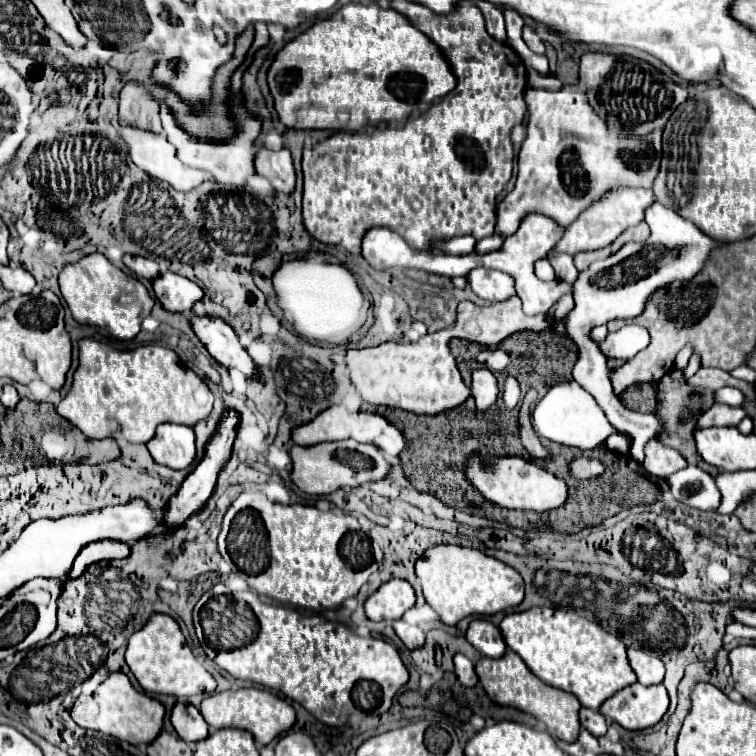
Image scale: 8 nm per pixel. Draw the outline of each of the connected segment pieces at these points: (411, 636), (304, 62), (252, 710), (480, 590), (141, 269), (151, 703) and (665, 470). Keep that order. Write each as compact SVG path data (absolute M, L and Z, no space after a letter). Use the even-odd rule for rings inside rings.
M404 620L394 622L394 632L406 644L408 650L416 650L416 648L420 648L424 644L424 632L420 628L416 628L416 626L408 626Z
M348 2L336 14L332 14L330 18L316 20L306 32L302 32L298 38L288 42L276 54L276 58L274 58L274 62L268 70L268 86L270 86L270 92L274 96L274 106L280 112L280 122L284 126L296 128L296 130L348 130L348 132L354 132L354 130L360 130L366 124L402 120L402 118L410 116L410 112L416 110L420 102L432 104L434 100L446 96L448 92L452 92L456 88L456 76L454 76L454 72L450 72L450 64L448 64L446 56L442 54L442 50L430 38L426 38L426 34L422 34L418 28L414 28L406 16L402 16L394 8L382 8L380 4L374 4L374 2L370 2L370 4Z
M240 688L234 692L220 692L202 700L200 712L212 728L242 728L254 736L260 746L270 744L276 736L290 730L296 722L296 712L282 698L260 688Z
M456 544L432 546L418 558L416 576L422 584L422 594L426 602L448 626L458 624L470 614L492 616L500 610L518 606L524 598L522 576L512 566L492 556L486 556L476 548L464 548Z
M126 254L124 256L124 264L138 276L146 278L146 280L154 280L158 274L160 274L160 266L150 260L150 258L142 258L142 256L130 256Z
M114 672L94 690L94 694L80 696L76 700L72 708L72 718L82 728L114 736L136 746L136 744L150 744L160 734L164 706L156 698L138 692L124 672Z
M652 438L646 442L644 446L644 452L646 452L646 458L644 458L644 468L654 474L654 476L660 476L660 478L668 478L670 472L676 472L680 470L678 466L678 452L674 452L672 448L664 446L658 442L658 438Z

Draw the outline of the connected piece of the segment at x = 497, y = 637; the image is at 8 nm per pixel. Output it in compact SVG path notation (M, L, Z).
M472 620L466 630L466 640L488 658L500 658L506 652L506 642L492 622L486 620Z

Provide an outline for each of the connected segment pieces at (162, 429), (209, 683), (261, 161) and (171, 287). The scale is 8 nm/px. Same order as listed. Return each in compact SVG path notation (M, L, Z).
M160 424L146 446L156 464L172 470L188 468L196 456L194 428L182 424Z
M152 614L152 618L138 632L130 636L128 650L126 650L126 664L132 670L138 684L148 694L172 694L172 696L204 694L208 696L216 688L212 674L196 662L178 622L166 614Z
M260 148L256 154L256 172L260 176L266 176L276 192L294 192L296 172L290 150L282 148L280 152L272 152L268 148Z
M172 272L160 274L152 284L156 298L168 312L190 314L194 304L204 298L204 292L198 284Z

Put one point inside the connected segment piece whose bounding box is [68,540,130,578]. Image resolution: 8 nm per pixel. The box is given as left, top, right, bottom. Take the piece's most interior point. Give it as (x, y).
(103, 549)

